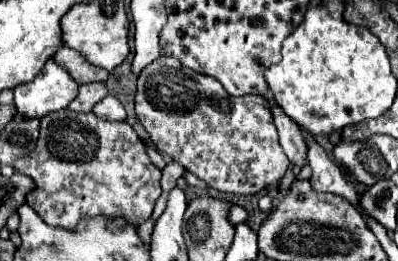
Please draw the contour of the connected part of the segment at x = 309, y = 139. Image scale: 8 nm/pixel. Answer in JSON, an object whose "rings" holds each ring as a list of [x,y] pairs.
{"rings":[[[305,133],[305,143],[309,147],[309,165],[311,165],[311,187],[323,193],[335,193],[349,199],[359,209],[359,193],[355,185],[343,175],[343,171],[327,157],[323,147],[315,141],[311,133]]]}

